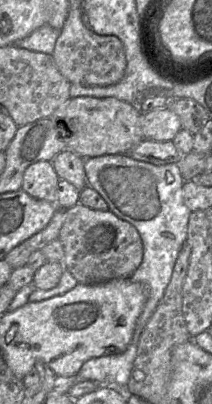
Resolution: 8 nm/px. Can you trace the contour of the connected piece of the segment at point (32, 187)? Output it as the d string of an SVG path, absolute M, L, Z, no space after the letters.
M38 161L26 168L21 188L36 199L57 204L59 180L51 161Z

